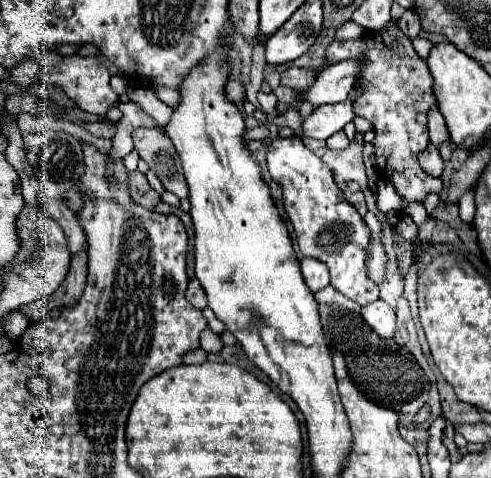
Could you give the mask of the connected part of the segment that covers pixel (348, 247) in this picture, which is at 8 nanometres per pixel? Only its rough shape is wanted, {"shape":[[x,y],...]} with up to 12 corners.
{"shape":[[300,137],[268,145],[268,171],[306,257],[358,305],[368,225]]}

